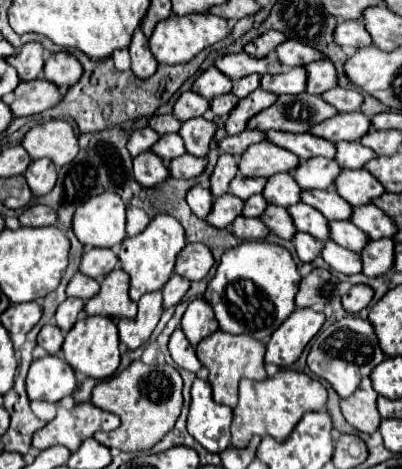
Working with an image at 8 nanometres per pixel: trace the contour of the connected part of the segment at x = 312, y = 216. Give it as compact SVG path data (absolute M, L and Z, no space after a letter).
M296 203L296 207L290 207L288 211L292 211L292 219L294 219L298 231L310 233L320 241L330 239L328 219L320 211L316 211L314 207L310 207L306 203Z

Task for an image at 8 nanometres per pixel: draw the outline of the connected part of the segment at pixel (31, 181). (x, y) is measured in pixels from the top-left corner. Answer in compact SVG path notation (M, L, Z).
M38 159L30 163L24 177L34 195L46 195L56 185L56 167L50 159Z

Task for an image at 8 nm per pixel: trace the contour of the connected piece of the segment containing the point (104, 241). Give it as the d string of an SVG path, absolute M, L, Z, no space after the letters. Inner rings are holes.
M110 191L84 201L72 221L74 235L86 247L114 247L126 237L126 205Z

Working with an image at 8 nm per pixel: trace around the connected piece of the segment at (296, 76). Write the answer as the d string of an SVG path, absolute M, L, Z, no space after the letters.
M294 67L294 69L280 73L280 75L270 75L270 73L264 75L262 77L262 89L270 91L274 95L284 95L284 93L298 95L298 93L306 91L306 79L308 79L306 69Z

